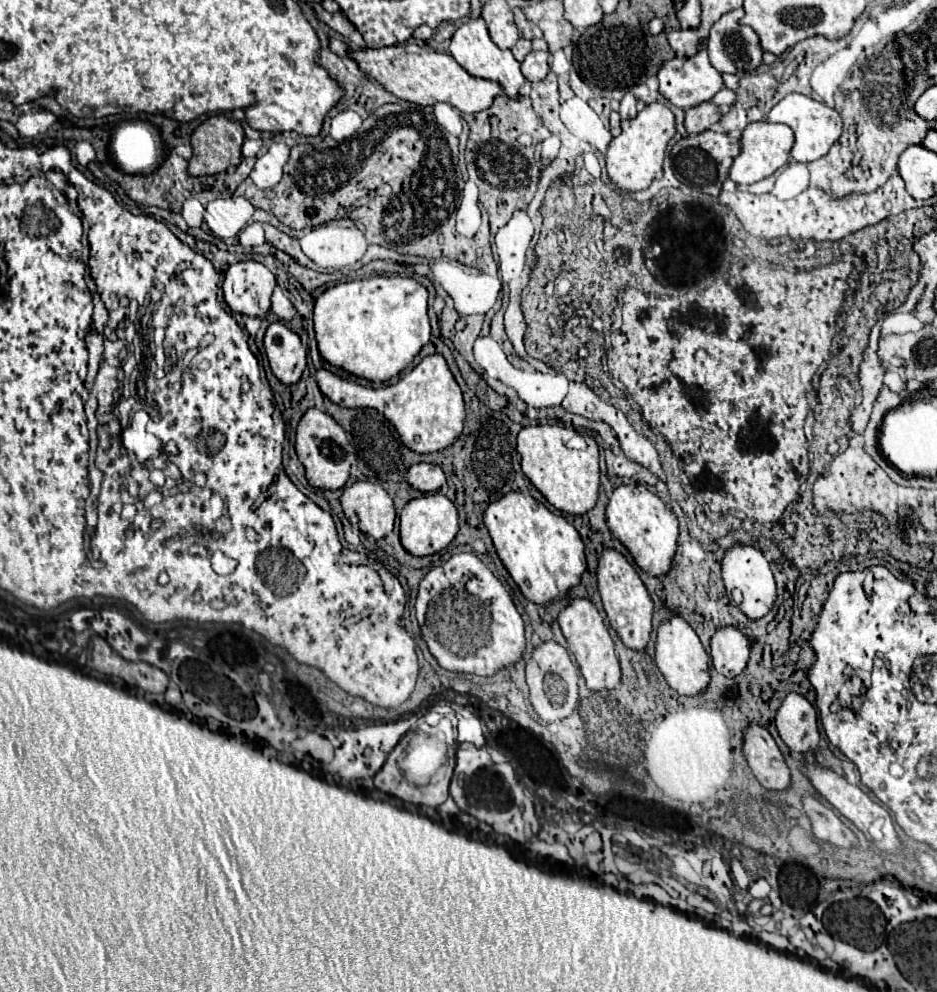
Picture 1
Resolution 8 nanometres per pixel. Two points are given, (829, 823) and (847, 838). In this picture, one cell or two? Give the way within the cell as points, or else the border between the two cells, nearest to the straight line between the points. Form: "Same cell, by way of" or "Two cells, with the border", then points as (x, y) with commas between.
Same cell, by way of (845, 841)

